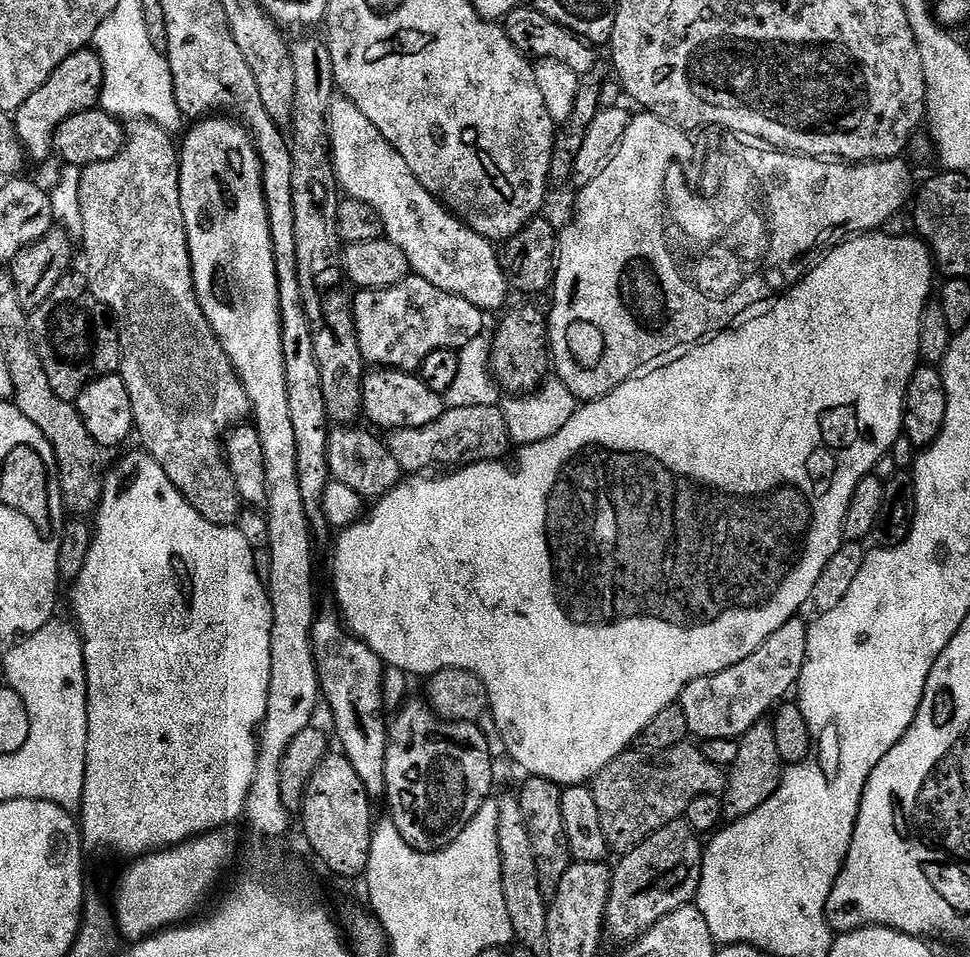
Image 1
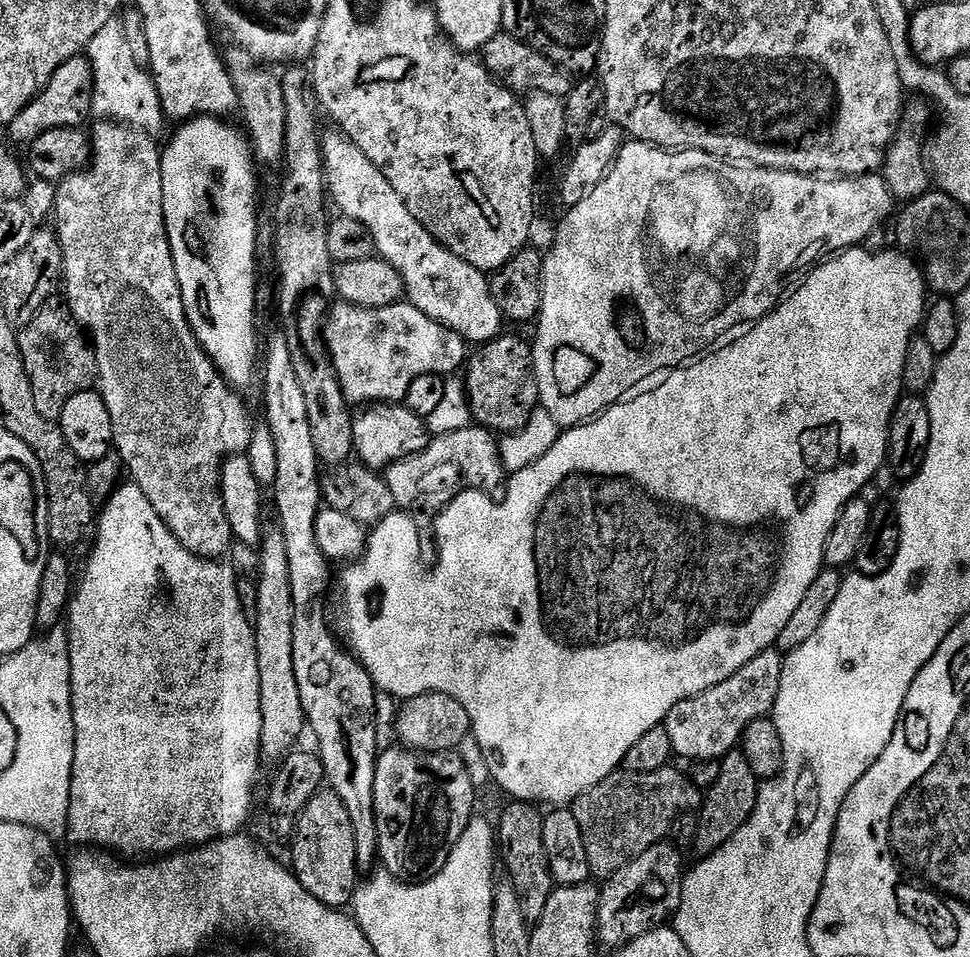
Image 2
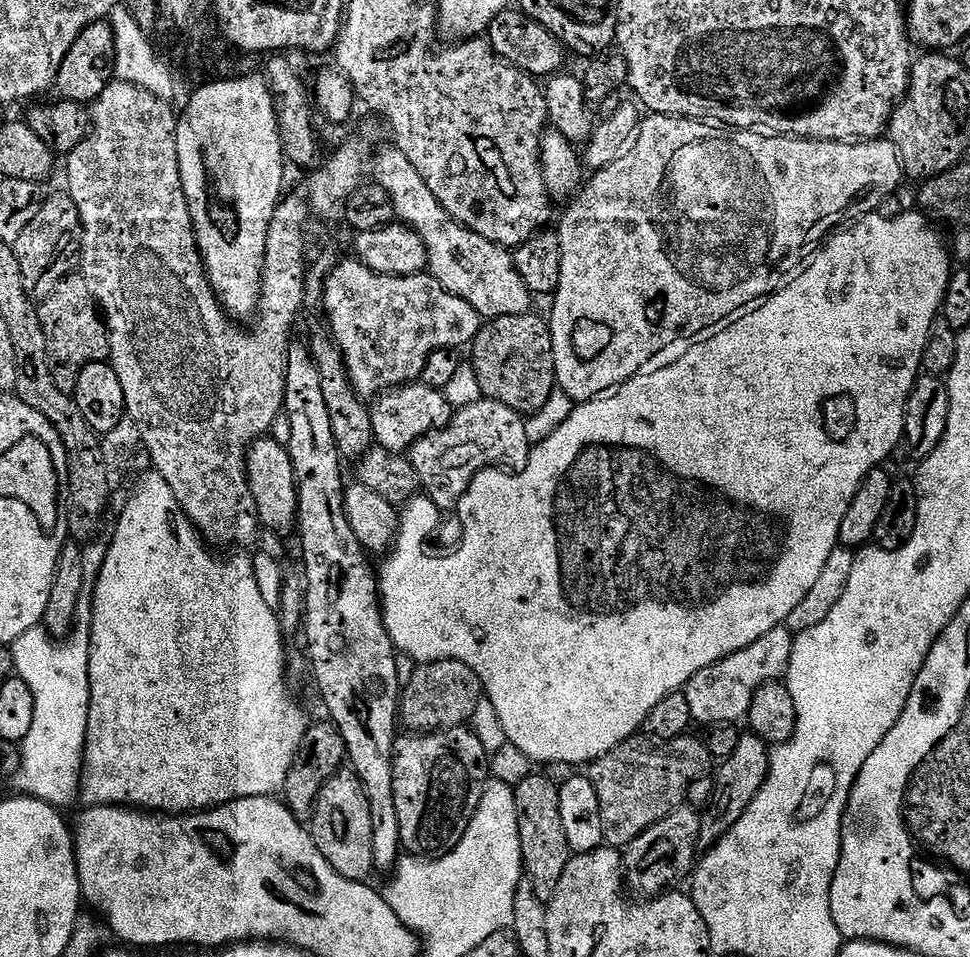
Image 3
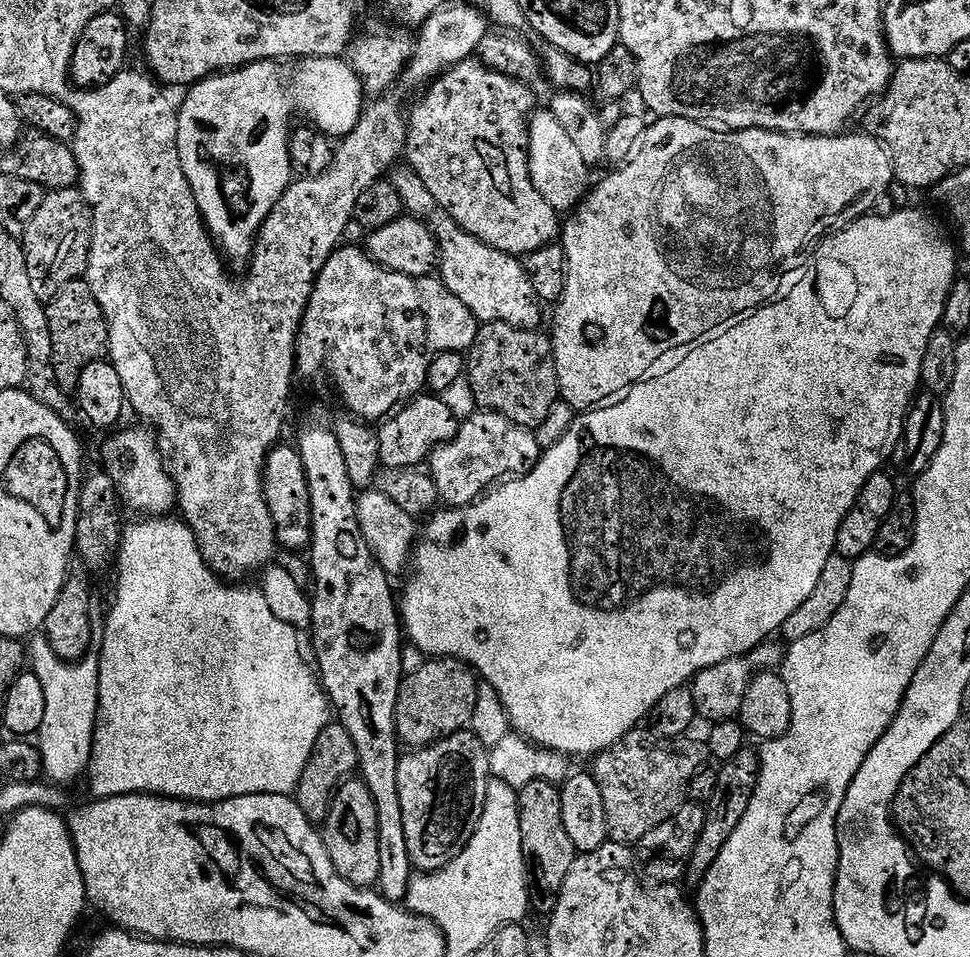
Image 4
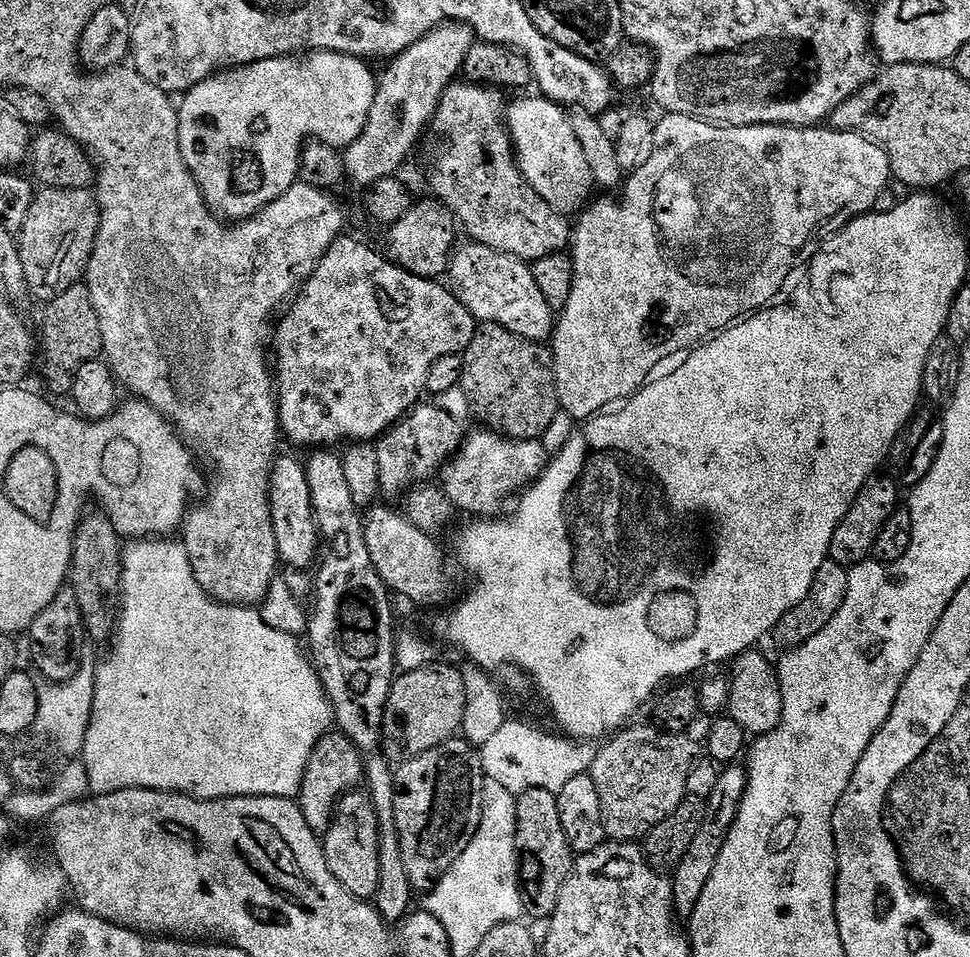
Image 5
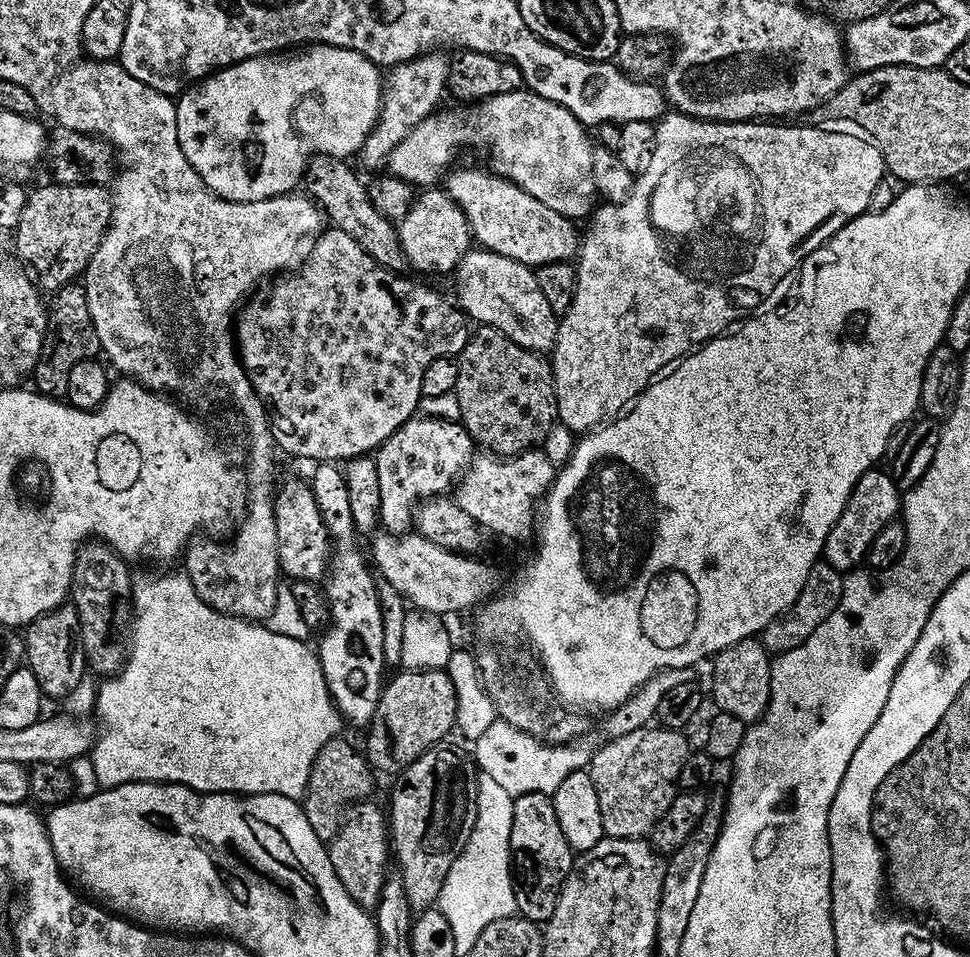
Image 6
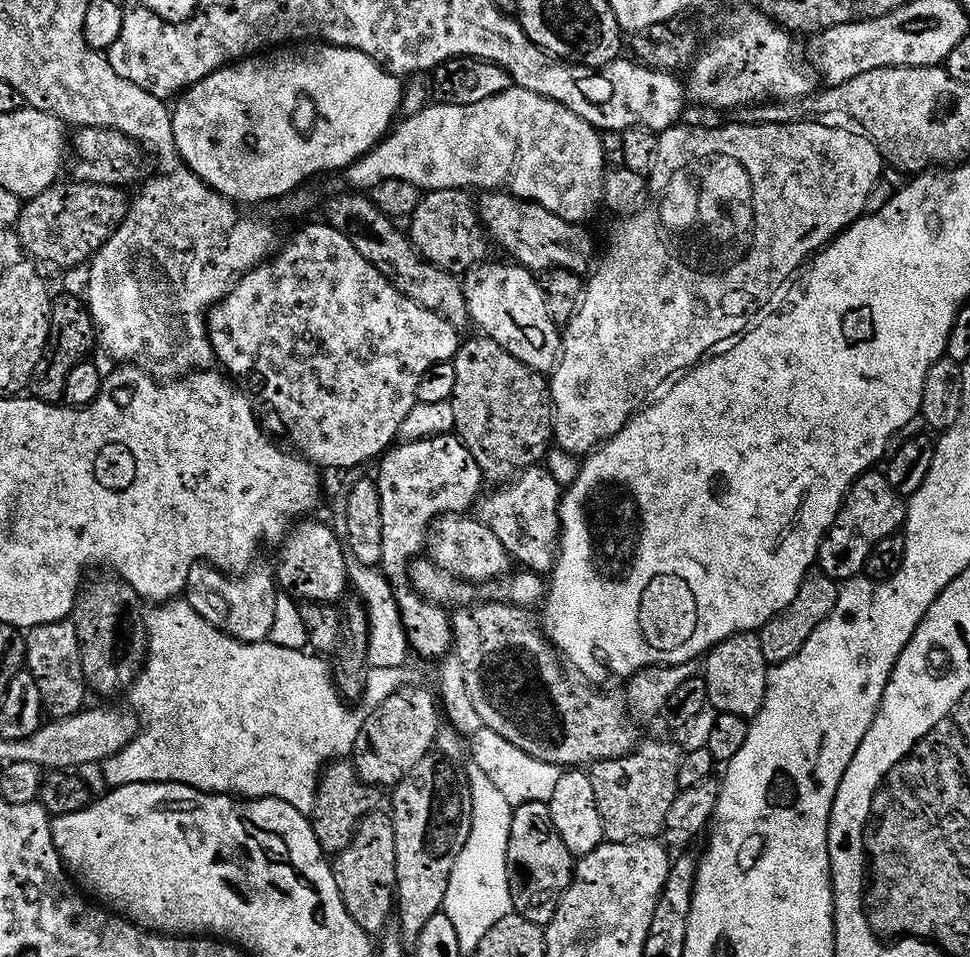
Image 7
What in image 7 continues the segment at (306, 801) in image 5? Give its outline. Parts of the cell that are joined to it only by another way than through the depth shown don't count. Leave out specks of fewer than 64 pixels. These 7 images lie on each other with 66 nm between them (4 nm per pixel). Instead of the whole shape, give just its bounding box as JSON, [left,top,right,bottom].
[310,758,378,858]

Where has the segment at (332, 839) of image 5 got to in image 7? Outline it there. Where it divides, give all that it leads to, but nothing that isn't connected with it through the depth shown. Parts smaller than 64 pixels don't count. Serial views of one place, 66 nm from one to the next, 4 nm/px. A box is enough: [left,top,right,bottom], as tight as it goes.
[334,811,396,937]

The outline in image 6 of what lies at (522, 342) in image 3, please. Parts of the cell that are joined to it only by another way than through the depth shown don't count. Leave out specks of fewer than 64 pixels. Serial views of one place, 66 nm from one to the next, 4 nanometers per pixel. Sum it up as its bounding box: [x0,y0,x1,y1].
[454,327,558,458]

